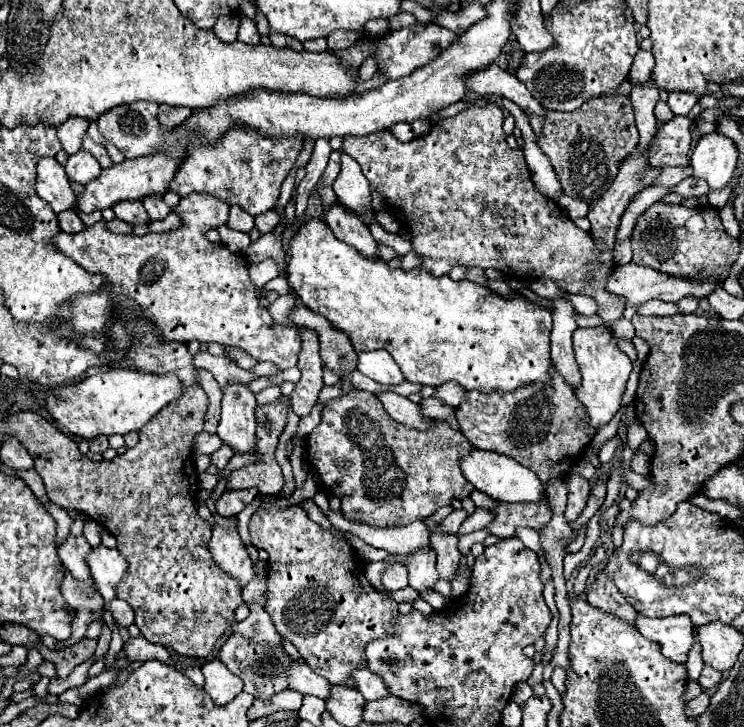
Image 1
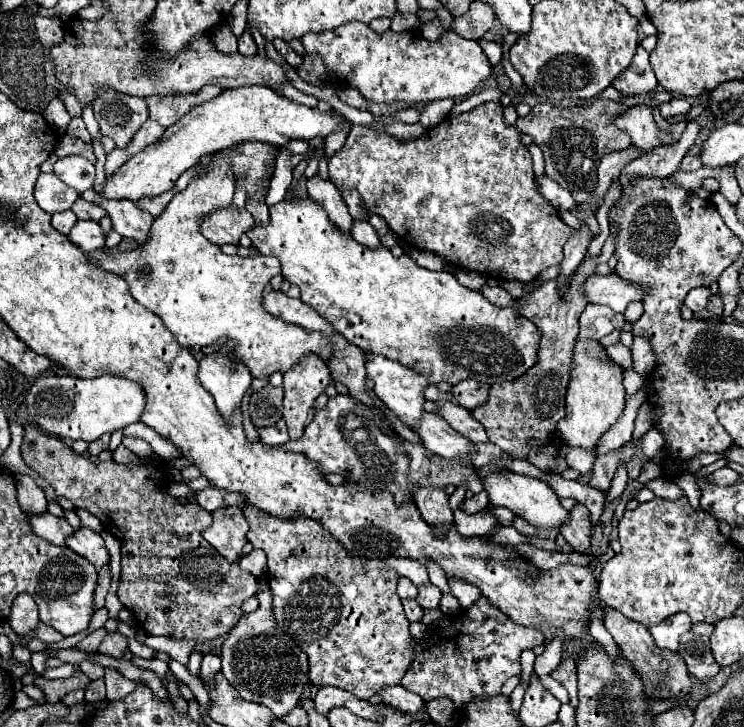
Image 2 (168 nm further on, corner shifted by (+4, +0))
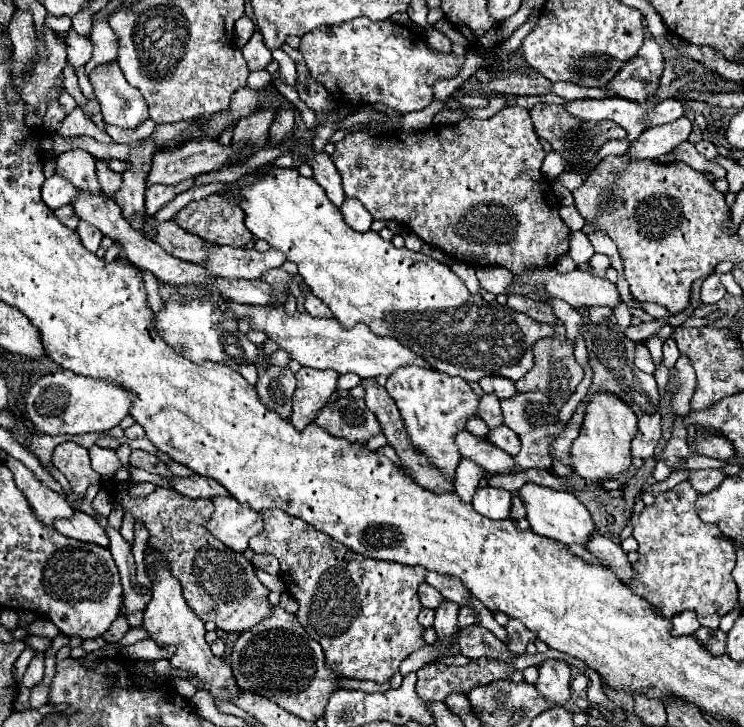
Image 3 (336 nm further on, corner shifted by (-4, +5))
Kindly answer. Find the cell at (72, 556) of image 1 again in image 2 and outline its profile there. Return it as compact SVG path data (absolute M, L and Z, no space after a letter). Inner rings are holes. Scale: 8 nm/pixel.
M44 511L40 515L26 515L26 517L28 517L28 523L32 527L32 533L50 541L52 545L64 545L64 539L68 535L72 535L70 523L66 519L50 515L48 511Z

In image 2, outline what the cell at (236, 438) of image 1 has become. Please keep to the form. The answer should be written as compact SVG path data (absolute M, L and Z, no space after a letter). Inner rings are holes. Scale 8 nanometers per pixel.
M208 353L198 363L198 379L206 391L216 399L216 407L224 417L230 417L236 407L240 407L252 375L240 359L232 353Z

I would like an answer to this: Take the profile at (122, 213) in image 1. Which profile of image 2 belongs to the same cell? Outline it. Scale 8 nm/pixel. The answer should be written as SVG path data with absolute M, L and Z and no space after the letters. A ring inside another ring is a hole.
M88 189L82 197L100 205L102 209L106 209L110 219L112 219L114 231L120 233L122 237L134 239L134 241L138 241L138 245L144 245L148 241L148 233L150 233L150 227L154 223L154 217L150 213L138 209L132 201L104 199L94 189Z

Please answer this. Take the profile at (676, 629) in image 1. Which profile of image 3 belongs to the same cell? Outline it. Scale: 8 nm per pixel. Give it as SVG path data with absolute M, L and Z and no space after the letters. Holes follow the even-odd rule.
M686 610L686 612L672 616L670 622L672 622L672 630L670 630L672 636L690 636L700 628L696 612L692 612L692 610Z

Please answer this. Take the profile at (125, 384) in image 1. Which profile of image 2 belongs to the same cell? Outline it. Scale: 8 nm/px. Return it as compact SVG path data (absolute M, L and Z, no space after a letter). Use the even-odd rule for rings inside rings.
M42 375L26 395L26 407L32 421L48 435L60 439L96 441L104 433L114 433L136 423L144 411L146 395L140 385L124 377L102 375L96 379L76 379L70 375Z

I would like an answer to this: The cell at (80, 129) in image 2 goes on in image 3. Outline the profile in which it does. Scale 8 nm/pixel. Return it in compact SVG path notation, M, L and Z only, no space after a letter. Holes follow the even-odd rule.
M66 66L64 68L64 88L66 88L66 92L78 102L78 106L82 108L82 112L86 114L86 116L90 116L88 114L88 108L86 108L86 104L84 104L84 94L82 94L82 90L80 90L80 86L78 86L78 78L76 78L76 74L74 74L74 70L70 68L70 66Z

